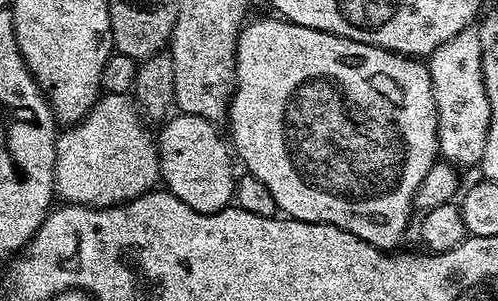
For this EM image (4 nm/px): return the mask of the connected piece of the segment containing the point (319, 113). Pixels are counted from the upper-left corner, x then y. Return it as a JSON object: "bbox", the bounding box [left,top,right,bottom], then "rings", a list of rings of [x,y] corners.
{"bbox":[229,17,439,253],"rings":[[[274,17],[275,19],[255,19],[244,22],[242,31],[239,32],[239,40],[237,41],[237,53],[235,54],[235,93],[231,97],[231,105],[229,108],[229,124],[231,123],[230,142],[233,144],[234,154],[237,156],[238,162],[243,162],[248,172],[257,177],[257,181],[261,181],[261,185],[265,185],[265,189],[269,189],[269,193],[273,193],[273,201],[276,208],[288,219],[299,219],[303,223],[328,223],[334,227],[340,227],[342,231],[348,231],[357,236],[361,241],[365,241],[369,245],[373,245],[379,251],[388,253],[394,252],[395,247],[399,243],[399,238],[407,231],[407,218],[413,215],[413,204],[415,194],[421,185],[421,181],[425,181],[425,173],[429,173],[429,169],[437,162],[439,155],[439,122],[437,121],[437,109],[435,108],[435,98],[433,97],[433,85],[431,84],[431,74],[427,72],[426,62],[420,61],[415,57],[400,55],[398,51],[386,51],[372,43],[362,43],[361,41],[353,41],[349,37],[341,37],[333,33],[325,33],[317,29],[309,29],[305,25],[297,25],[289,23],[282,17]]]}

